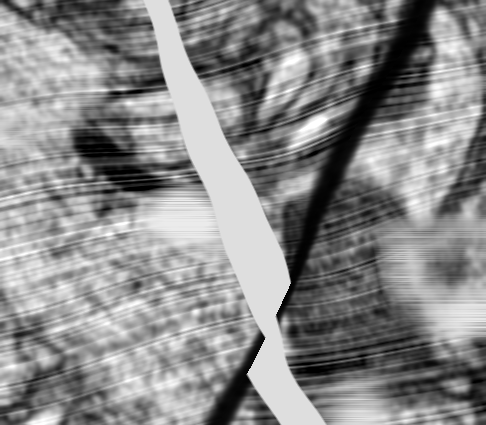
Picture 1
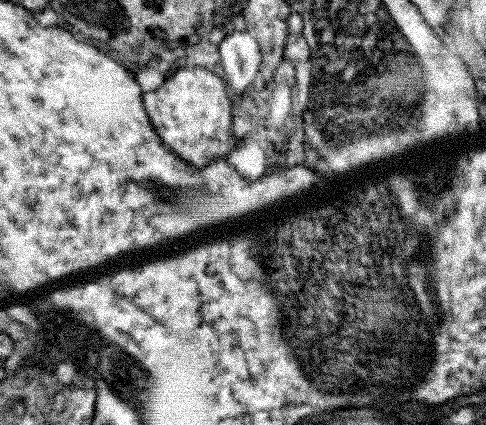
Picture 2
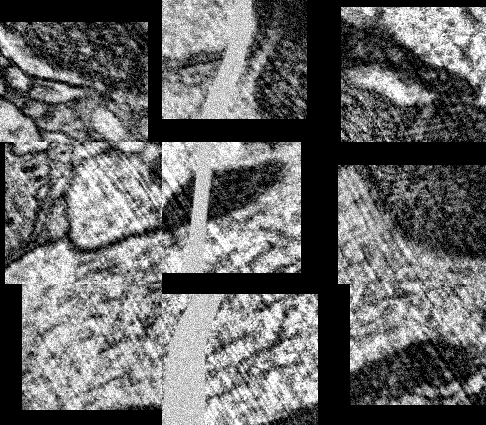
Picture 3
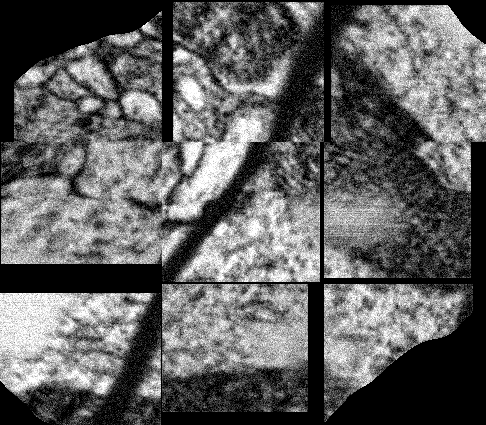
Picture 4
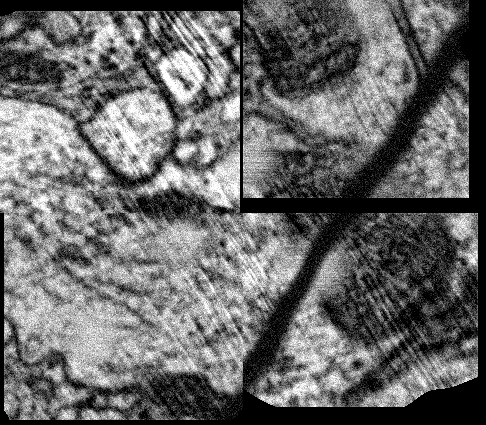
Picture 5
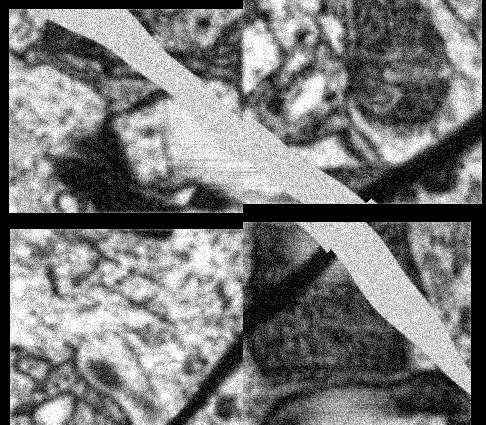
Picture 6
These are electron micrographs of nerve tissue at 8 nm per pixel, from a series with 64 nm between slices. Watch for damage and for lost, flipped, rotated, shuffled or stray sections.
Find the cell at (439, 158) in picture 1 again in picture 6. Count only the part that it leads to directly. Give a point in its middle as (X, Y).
(423, 92)

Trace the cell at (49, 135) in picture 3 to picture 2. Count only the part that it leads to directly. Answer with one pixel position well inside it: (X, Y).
(240, 55)

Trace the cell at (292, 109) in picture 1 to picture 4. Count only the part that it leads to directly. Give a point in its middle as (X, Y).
(133, 73)

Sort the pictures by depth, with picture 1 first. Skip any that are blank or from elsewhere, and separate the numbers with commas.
1, 6, 5, 2, 4, 3

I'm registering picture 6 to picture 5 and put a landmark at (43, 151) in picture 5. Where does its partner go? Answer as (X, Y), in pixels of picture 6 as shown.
(67, 126)

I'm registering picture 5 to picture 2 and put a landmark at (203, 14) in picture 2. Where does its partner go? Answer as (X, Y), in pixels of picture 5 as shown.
(132, 40)

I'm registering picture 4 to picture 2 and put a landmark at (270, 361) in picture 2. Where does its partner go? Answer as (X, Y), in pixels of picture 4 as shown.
(390, 298)

